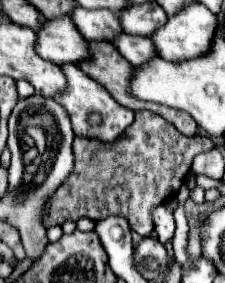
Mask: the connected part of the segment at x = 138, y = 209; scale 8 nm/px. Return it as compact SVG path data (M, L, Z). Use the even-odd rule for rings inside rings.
M138 110L134 124L114 142L100 142L100 140L88 140L88 138L74 138L72 144L74 150L74 170L72 174L56 188L56 192L48 198L44 204L44 216L42 224L46 228L50 226L62 226L66 220L78 220L82 216L98 222L100 218L106 216L124 216L134 232L140 236L148 236L154 230L152 222L152 210L172 198L180 184L184 184L186 174L190 170L192 158L202 152L198 146L196 136L184 136L182 132L176 130L174 124L164 120L160 114L154 114L150 110Z

